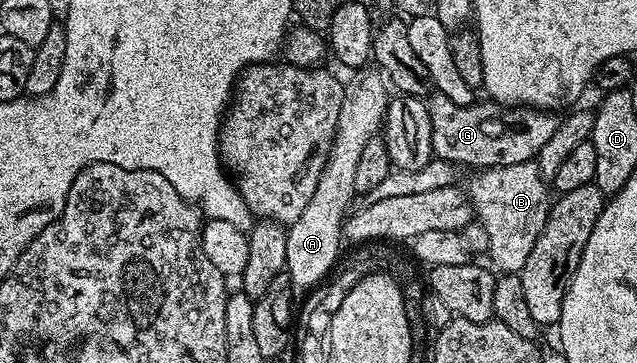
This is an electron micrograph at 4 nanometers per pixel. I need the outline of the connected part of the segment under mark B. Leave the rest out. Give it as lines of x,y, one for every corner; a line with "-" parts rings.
527,160
514,166
485,168
473,176
476,177
466,187
466,195
475,219
486,228
490,238
487,259
492,259
491,267
497,273
518,274
526,266
526,258
530,258
530,250
534,250
534,242
538,242
548,221
550,188
540,174
539,163

